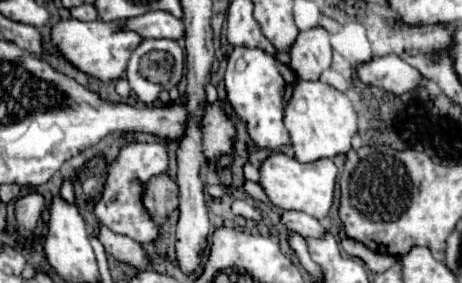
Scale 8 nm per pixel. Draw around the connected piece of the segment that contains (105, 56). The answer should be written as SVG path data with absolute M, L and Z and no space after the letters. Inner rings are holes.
M62 20L52 26L52 42L58 46L58 50L64 54L68 62L72 62L78 70L110 82L118 80L124 70L126 62L132 54L132 50L142 42L144 38L132 30L126 30L122 22L80 22L80 20Z

